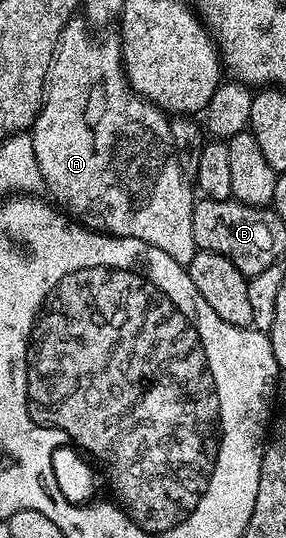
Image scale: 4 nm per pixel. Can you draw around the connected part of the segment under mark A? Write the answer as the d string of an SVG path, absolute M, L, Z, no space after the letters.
M75 16L67 20L66 27L62 30L62 35L58 41L58 51L54 53L54 59L48 68L46 93L42 107L36 116L32 129L29 131L32 148L36 152L36 162L40 164L42 185L47 191L50 189L51 196L49 195L49 197L71 219L77 220L82 225L103 234L113 234L116 238L144 240L144 244L152 244L152 248L160 248L160 252L168 252L168 256L172 256L172 260L176 260L176 264L189 267L192 256L199 249L196 240L192 236L192 212L194 211L196 194L187 179L186 173L180 168L180 160L176 156L176 148L172 144L170 118L159 110L157 106L152 105L147 98L141 98L130 87L130 81L126 79L126 73L122 67L121 41L117 37L97 38L89 29L93 30L88 25L85 17Z

